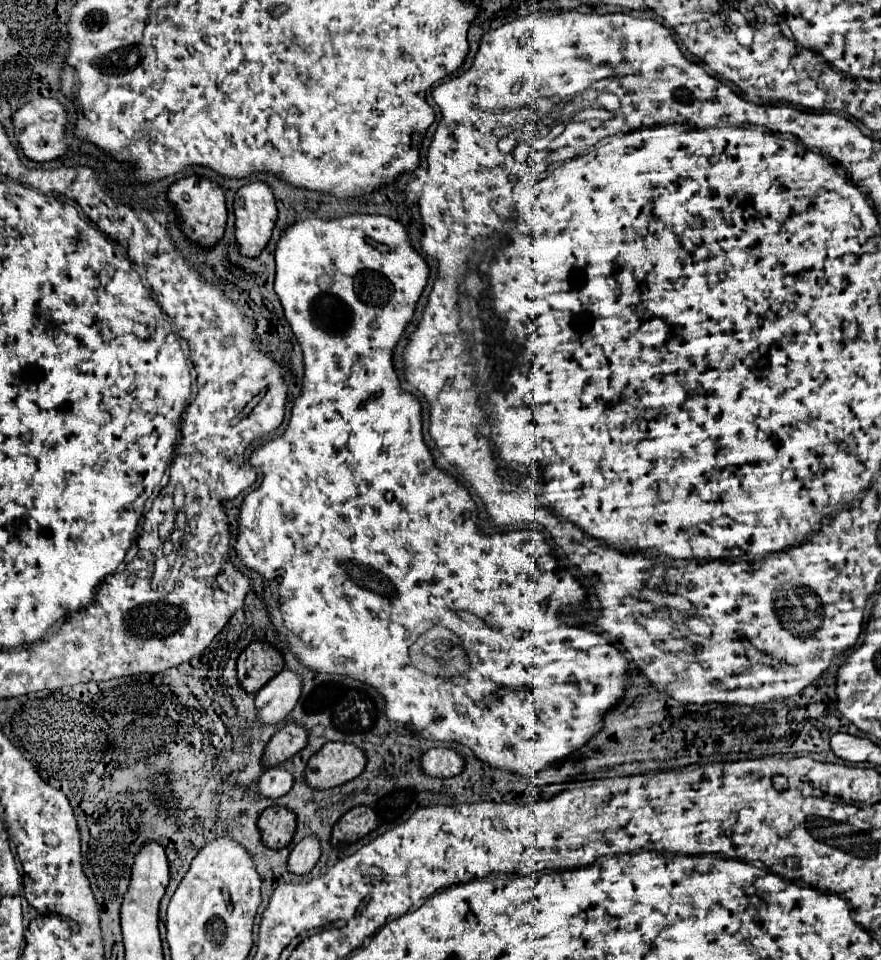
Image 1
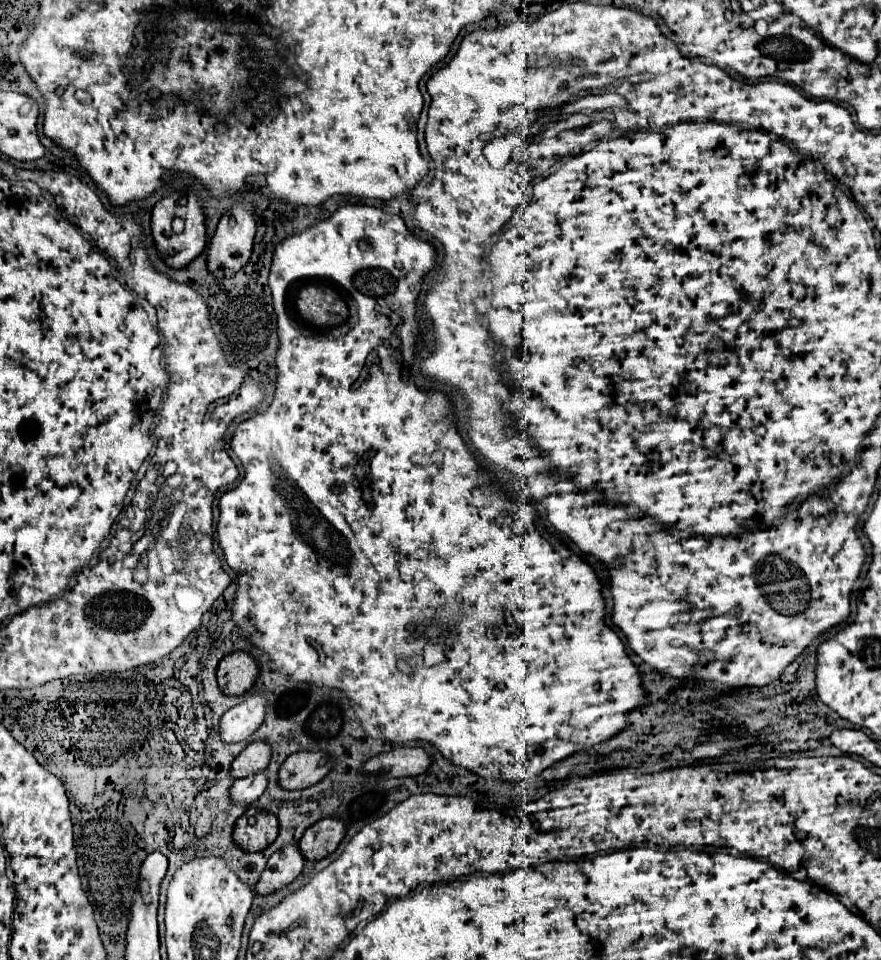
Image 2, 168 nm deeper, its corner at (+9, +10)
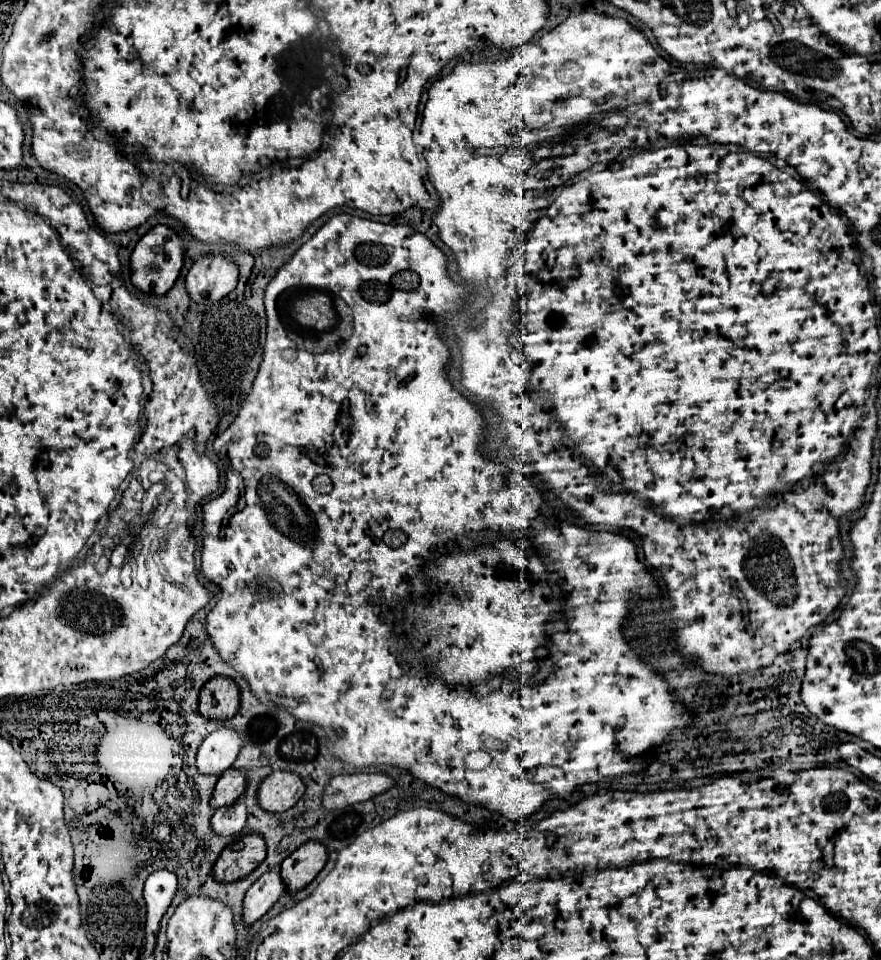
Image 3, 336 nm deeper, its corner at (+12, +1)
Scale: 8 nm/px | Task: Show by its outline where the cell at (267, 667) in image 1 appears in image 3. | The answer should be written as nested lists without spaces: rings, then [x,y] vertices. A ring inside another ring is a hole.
[[[213,677],[205,683],[199,697],[199,711],[209,719],[231,719],[239,711],[239,685],[231,677]]]

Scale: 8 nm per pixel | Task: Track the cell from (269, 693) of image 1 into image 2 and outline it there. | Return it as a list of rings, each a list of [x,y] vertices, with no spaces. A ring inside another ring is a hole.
[[[260,692],[248,694],[246,700],[230,708],[220,718],[220,740],[224,744],[244,742],[264,720],[264,696]]]

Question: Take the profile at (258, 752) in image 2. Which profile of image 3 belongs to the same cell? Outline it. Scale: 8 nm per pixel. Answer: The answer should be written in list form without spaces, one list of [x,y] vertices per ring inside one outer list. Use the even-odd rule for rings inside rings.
[[[227,769],[213,791],[213,805],[215,807],[223,807],[229,803],[235,803],[247,789],[247,775],[241,769]]]

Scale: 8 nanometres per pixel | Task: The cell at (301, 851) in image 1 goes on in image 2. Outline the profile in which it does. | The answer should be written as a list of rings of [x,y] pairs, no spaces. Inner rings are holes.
[[[284,846],[276,854],[270,856],[264,872],[260,874],[262,878],[254,886],[254,892],[260,896],[268,896],[284,886],[288,886],[304,866],[304,858],[298,850],[298,846]]]

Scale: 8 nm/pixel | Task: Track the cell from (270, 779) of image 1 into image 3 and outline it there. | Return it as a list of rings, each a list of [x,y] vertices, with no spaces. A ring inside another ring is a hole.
[[[243,797],[229,807],[219,807],[211,817],[211,827],[219,835],[239,835],[247,823],[247,807]]]

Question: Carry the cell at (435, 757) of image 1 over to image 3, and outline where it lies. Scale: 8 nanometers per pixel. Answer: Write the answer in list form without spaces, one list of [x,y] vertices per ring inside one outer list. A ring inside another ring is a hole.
[[[351,773],[333,777],[325,789],[323,803],[329,809],[341,809],[359,801],[373,799],[375,795],[391,789],[395,779],[387,773]]]

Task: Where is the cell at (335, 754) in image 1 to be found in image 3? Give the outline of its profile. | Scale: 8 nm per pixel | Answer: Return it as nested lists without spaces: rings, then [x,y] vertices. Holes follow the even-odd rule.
[[[275,771],[263,779],[257,799],[271,813],[283,813],[293,807],[305,793],[303,779],[293,771]]]

